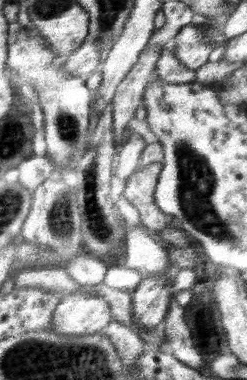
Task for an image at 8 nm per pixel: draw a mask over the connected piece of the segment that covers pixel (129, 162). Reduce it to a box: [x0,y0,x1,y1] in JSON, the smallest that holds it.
[112,132,146,198]

